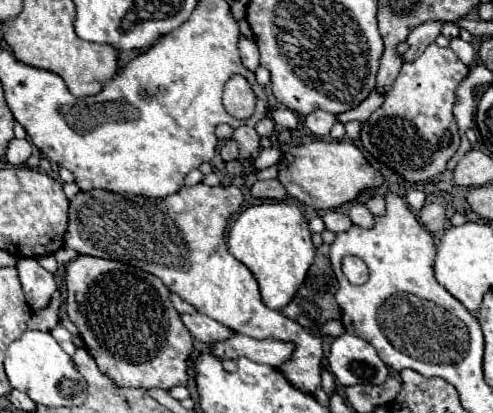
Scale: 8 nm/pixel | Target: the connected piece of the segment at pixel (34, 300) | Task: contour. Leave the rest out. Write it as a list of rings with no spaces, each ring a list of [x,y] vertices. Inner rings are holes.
[[[19,259],[17,269],[19,269],[19,279],[21,279],[29,307],[33,311],[47,307],[53,293],[57,291],[53,275],[45,271],[35,259]]]

